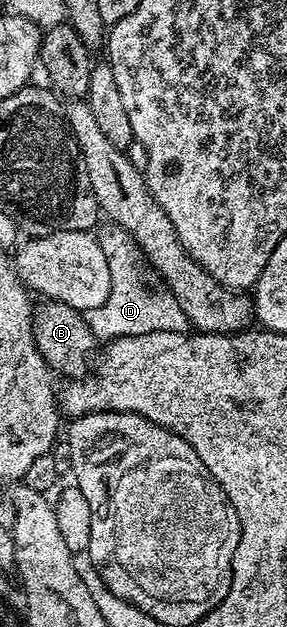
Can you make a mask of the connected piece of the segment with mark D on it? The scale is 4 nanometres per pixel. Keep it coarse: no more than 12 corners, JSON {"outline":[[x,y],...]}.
{"outline":[[98,233],[109,298],[85,315],[103,342],[186,332],[171,293],[143,285],[130,234]]}

